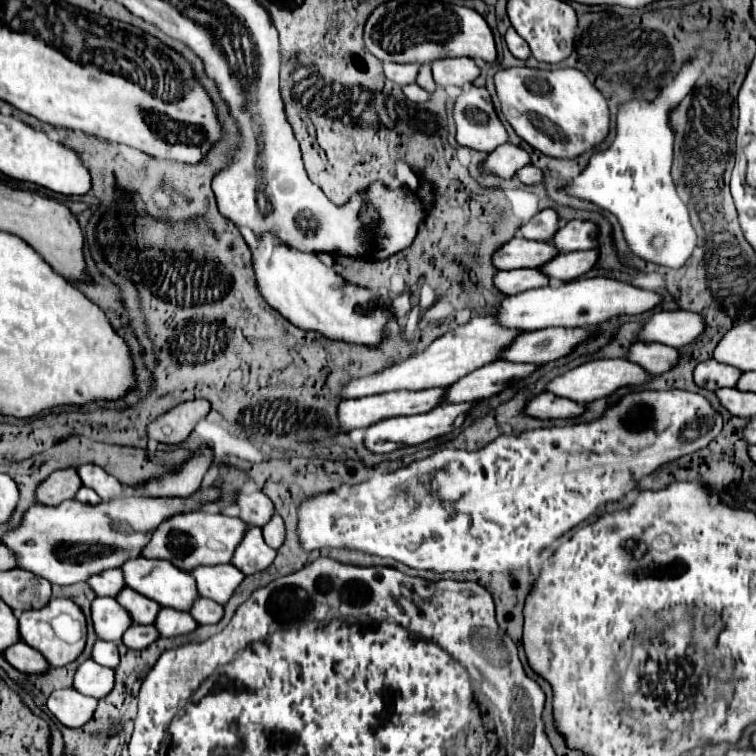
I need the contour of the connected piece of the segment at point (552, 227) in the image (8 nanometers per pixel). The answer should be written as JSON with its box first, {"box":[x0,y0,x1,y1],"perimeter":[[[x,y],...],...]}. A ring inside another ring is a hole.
{"box":[520,209,560,241],"perimeter":[[[544,209],[536,217],[532,217],[528,223],[524,223],[520,233],[524,239],[550,241],[550,237],[554,237],[558,231],[558,223],[560,223],[558,213],[554,209]]]}

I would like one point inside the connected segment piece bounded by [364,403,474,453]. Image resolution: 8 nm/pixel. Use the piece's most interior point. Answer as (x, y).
(390, 434)

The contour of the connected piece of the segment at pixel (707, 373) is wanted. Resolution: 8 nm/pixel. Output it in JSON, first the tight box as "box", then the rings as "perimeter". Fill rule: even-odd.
{"box":[694,359,742,391],"perimeter":[[[714,359],[698,363],[696,369],[694,369],[696,385],[710,389],[710,391],[716,391],[716,389],[722,389],[722,387],[736,387],[740,375],[742,373],[738,369],[724,365],[724,363],[718,363]]]}

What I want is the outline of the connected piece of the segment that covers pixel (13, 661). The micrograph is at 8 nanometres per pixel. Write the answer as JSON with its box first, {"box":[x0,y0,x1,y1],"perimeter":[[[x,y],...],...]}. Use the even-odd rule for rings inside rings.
{"box":[4,641,50,675],"perimeter":[[[18,641],[10,649],[6,649],[4,657],[14,669],[18,669],[18,671],[22,671],[26,675],[34,675],[34,673],[44,675],[50,669],[50,663],[42,657],[42,653],[32,649],[24,641]]]}

